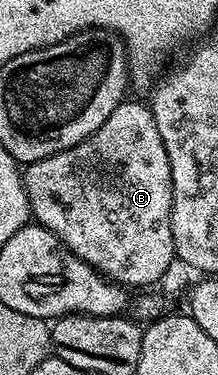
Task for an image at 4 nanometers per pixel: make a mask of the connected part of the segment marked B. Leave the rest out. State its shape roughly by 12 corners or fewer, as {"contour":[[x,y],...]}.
{"contour":[[147,102],[23,168],[31,218],[113,283],[176,259]]}

